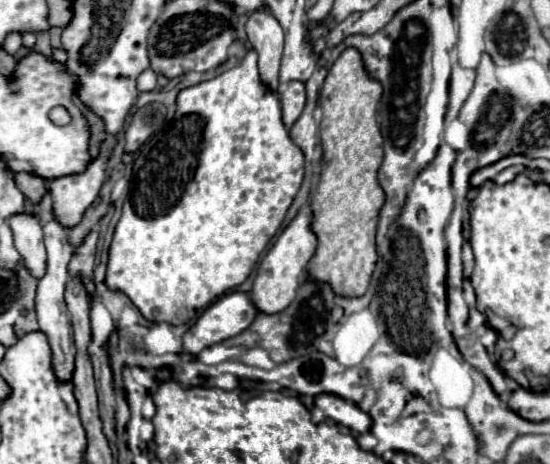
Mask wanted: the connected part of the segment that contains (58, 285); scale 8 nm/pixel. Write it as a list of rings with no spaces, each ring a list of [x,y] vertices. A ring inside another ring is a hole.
[[[56,220],[44,226],[44,244],[48,252],[48,264],[46,264],[46,276],[38,282],[38,288],[36,288],[36,318],[38,318],[40,330],[48,336],[48,344],[54,354],[54,370],[58,372],[58,378],[70,380],[70,368],[74,368],[74,342],[72,342],[70,314],[66,312],[66,304],[64,304],[64,290],[70,278],[68,262],[74,254],[74,248],[68,242],[66,228],[62,228]]]

